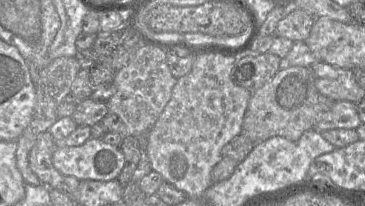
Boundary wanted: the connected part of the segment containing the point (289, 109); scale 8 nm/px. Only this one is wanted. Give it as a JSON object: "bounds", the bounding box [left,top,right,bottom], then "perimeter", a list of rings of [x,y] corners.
{"bounds":[241,67,335,144],"perimeter":[[[286,67],[280,69],[269,82],[253,93],[244,116],[241,134],[254,144],[274,136],[296,142],[304,132],[315,129],[316,123],[334,104],[335,101],[317,90],[311,67]]]}

